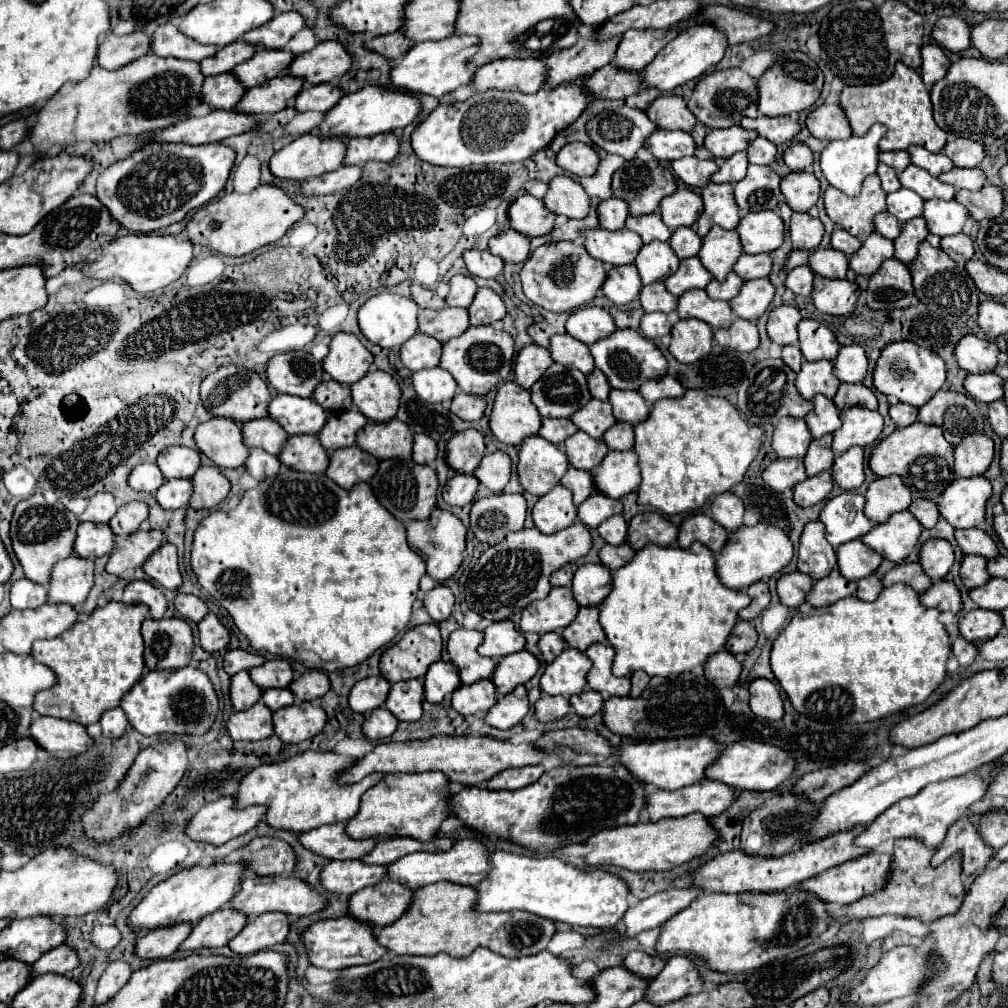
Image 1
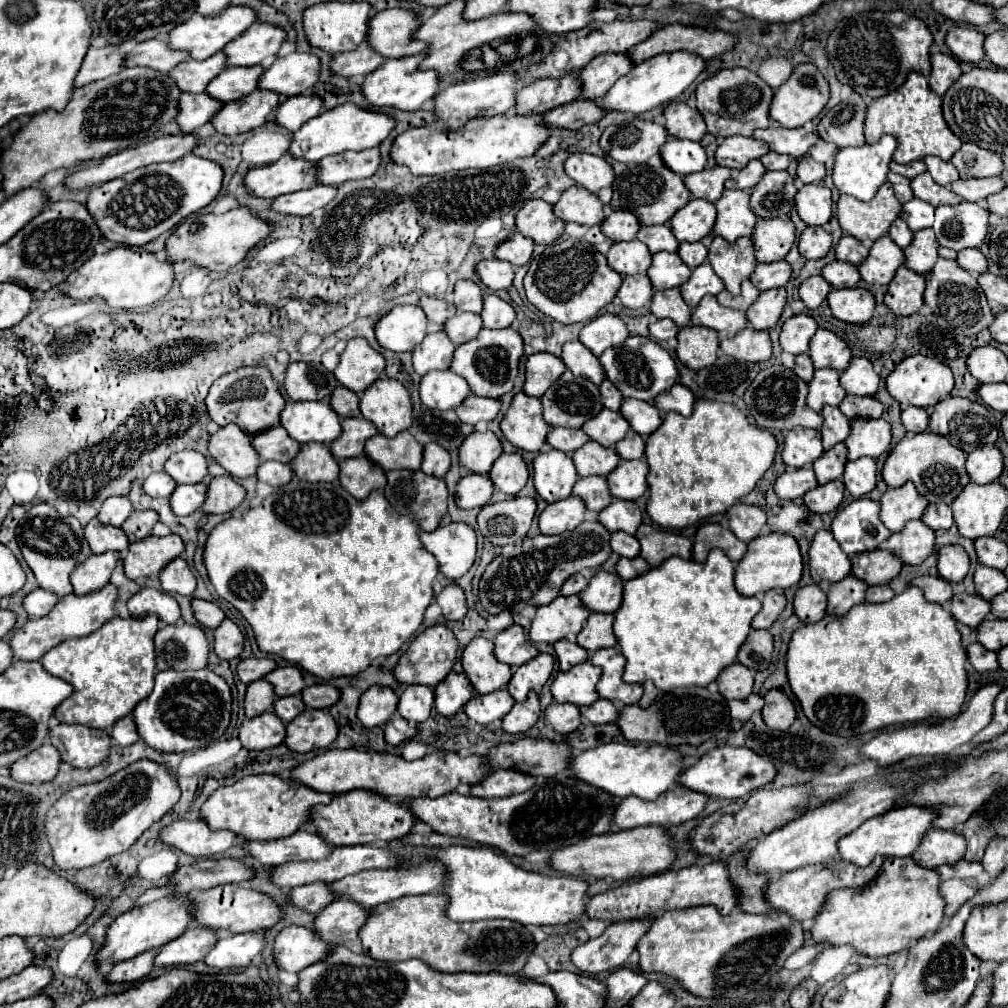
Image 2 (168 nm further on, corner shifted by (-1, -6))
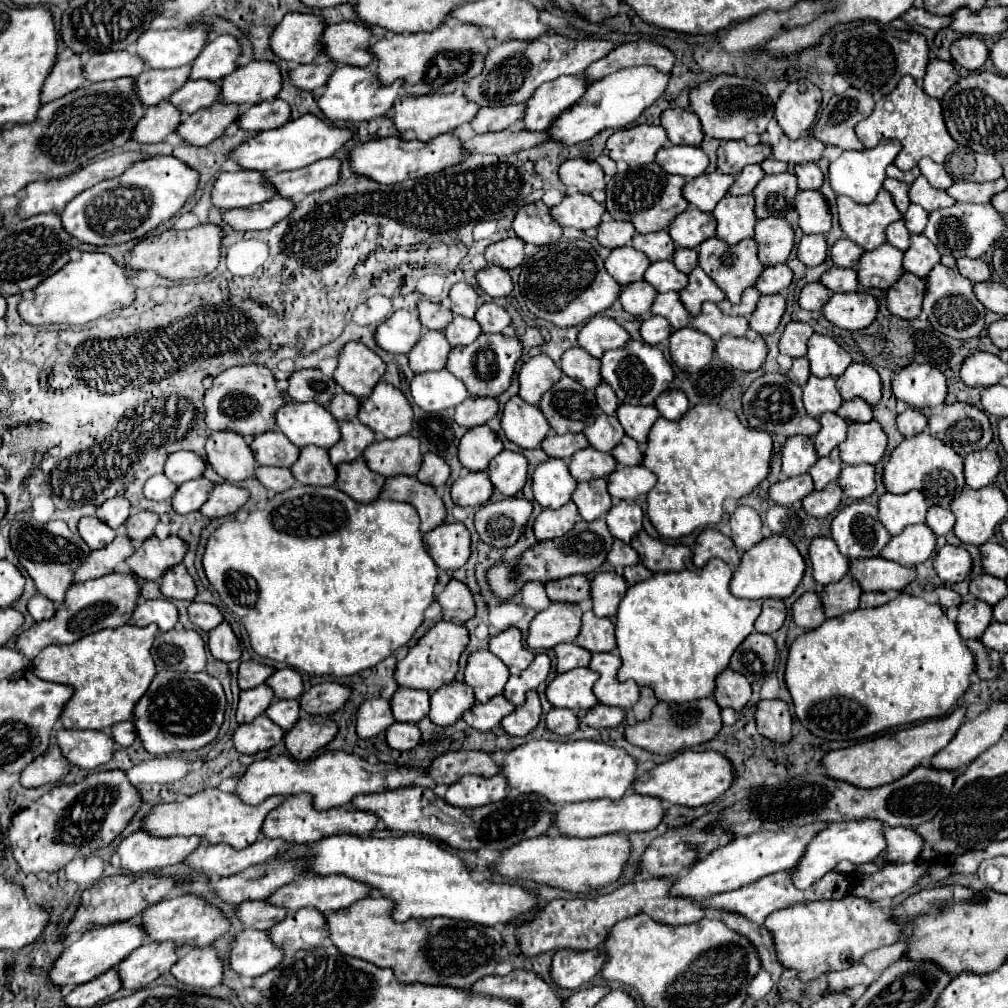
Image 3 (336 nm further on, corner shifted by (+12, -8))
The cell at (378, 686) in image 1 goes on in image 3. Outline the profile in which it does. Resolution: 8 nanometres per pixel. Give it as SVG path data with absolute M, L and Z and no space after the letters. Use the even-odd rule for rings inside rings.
M382 698L366 700L356 716L356 732L360 738L372 738L380 732L386 732L394 724L390 702Z

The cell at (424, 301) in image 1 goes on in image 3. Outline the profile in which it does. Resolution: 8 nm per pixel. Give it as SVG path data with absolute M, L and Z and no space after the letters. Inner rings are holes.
M420 300L418 312L420 312L422 326L428 330L440 330L442 332L454 318L448 308L444 308L442 304L434 304L430 300Z

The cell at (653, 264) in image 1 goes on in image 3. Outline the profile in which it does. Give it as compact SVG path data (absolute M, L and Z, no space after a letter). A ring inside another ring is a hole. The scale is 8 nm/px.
M670 260L654 262L648 270L644 280L648 280L658 292L680 292L688 284L688 276L680 272Z

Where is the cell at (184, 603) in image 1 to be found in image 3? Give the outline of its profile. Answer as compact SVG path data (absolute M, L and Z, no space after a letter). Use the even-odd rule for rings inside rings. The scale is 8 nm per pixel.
M192 602L190 608L188 608L188 614L190 614L190 620L192 620L198 628L202 628L202 630L206 630L206 632L214 630L214 628L224 620L222 612L220 612L216 606L212 606L212 604L202 604L202 602Z

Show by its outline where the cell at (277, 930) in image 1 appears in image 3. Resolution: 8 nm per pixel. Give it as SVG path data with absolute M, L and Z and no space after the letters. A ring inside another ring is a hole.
M192 948L182 960L172 966L172 976L194 988L214 988L222 982L222 962L216 956L216 950L206 948Z

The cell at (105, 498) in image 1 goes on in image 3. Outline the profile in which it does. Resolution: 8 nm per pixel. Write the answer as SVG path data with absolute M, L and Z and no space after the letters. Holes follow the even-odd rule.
M110 498L110 500L106 500L106 502L98 508L96 516L98 516L102 522L106 522L110 528L118 530L118 528L128 520L130 508L132 508L132 506L130 506L128 500L124 500L124 498Z

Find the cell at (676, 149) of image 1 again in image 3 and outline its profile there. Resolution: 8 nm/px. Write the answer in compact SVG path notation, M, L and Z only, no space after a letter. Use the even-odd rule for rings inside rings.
M664 146L656 154L656 162L668 174L680 174L684 178L696 178L706 172L710 160L698 146Z

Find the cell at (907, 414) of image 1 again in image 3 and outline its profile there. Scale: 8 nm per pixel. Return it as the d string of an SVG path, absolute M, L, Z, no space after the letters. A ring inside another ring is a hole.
M908 408L906 412L902 412L902 414L898 416L898 430L900 430L906 438L924 432L924 430L926 430L926 424L928 424L928 418L926 418L920 410L914 410L914 408Z

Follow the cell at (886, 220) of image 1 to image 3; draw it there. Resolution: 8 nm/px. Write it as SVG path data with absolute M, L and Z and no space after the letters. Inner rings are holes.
M898 220L898 222L892 222L888 228L886 228L886 236L888 236L888 242L892 246L896 246L898 250L906 252L908 246L910 246L910 232L908 228L904 226L904 220Z

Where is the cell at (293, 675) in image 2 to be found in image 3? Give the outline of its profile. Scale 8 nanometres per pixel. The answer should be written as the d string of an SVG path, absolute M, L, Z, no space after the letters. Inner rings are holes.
M284 668L278 670L276 674L272 674L266 684L274 690L276 698L298 698L304 692L304 684L302 684L302 676L298 670L292 668Z

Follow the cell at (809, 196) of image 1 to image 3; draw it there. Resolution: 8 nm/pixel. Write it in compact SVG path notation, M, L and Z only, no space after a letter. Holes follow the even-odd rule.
M800 190L796 196L796 210L800 214L800 228L804 234L828 234L832 216L824 196L814 190Z

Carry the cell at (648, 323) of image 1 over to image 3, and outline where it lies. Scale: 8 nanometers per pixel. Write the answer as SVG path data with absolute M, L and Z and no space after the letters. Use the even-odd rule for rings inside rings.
M650 316L650 318L644 320L642 326L640 326L640 336L642 336L642 340L648 342L648 344L652 344L652 346L664 342L666 338L670 338L670 334L672 334L672 326L670 326L668 320L662 318L662 316Z

